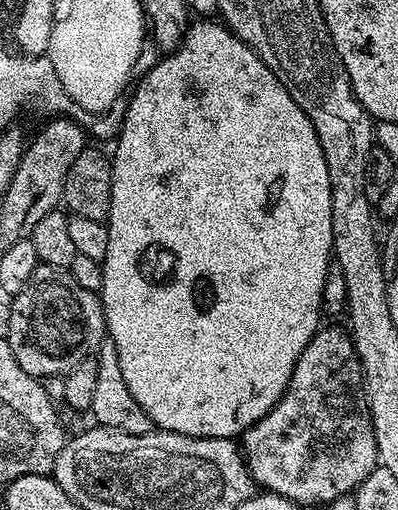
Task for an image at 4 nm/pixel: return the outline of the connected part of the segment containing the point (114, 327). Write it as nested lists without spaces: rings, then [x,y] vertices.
[[[198,19],[187,29],[184,39],[178,44],[175,53],[167,53],[142,77],[142,82],[138,86],[133,86],[126,103],[126,114],[122,120],[122,128],[116,134],[118,146],[112,152],[112,207],[110,208],[110,219],[108,222],[108,255],[101,261],[104,271],[104,283],[100,300],[102,302],[102,314],[106,316],[106,332],[108,340],[116,347],[116,355],[120,355],[120,372],[124,375],[124,383],[128,383],[128,391],[132,391],[132,399],[144,407],[148,419],[159,430],[167,433],[179,433],[189,437],[229,437],[237,438],[239,435],[251,429],[276,402],[282,398],[284,391],[290,382],[292,371],[298,362],[298,356],[308,347],[310,340],[320,328],[323,320],[322,296],[324,295],[324,275],[328,275],[328,267],[332,264],[332,254],[334,251],[334,240],[332,239],[332,191],[328,183],[328,163],[324,163],[324,151],[320,147],[320,139],[316,135],[316,127],[312,127],[312,119],[300,111],[300,103],[288,95],[284,83],[268,71],[268,67],[258,58],[258,53],[252,51],[238,37],[230,32],[229,28],[221,20]]]

